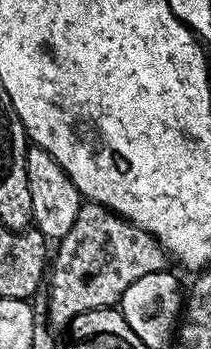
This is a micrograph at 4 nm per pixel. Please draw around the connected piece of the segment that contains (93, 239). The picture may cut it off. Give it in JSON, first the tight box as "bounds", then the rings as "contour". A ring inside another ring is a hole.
{"bounds":[47,201,167,328],"contour":[[[86,201],[81,207],[79,216],[75,220],[75,224],[71,224],[71,232],[67,232],[67,236],[63,236],[57,243],[57,255],[52,255],[51,269],[47,274],[47,290],[49,286],[49,294],[47,293],[47,313],[49,315],[49,325],[53,328],[64,328],[69,325],[69,321],[75,316],[79,316],[85,310],[103,310],[113,308],[118,305],[123,296],[123,292],[127,292],[127,288],[131,288],[131,284],[135,280],[139,280],[139,276],[151,276],[151,272],[159,272],[166,269],[167,255],[157,239],[151,237],[143,228],[136,226],[134,222],[129,222],[126,218],[121,218],[113,213],[108,206],[100,206],[97,202]]]}

